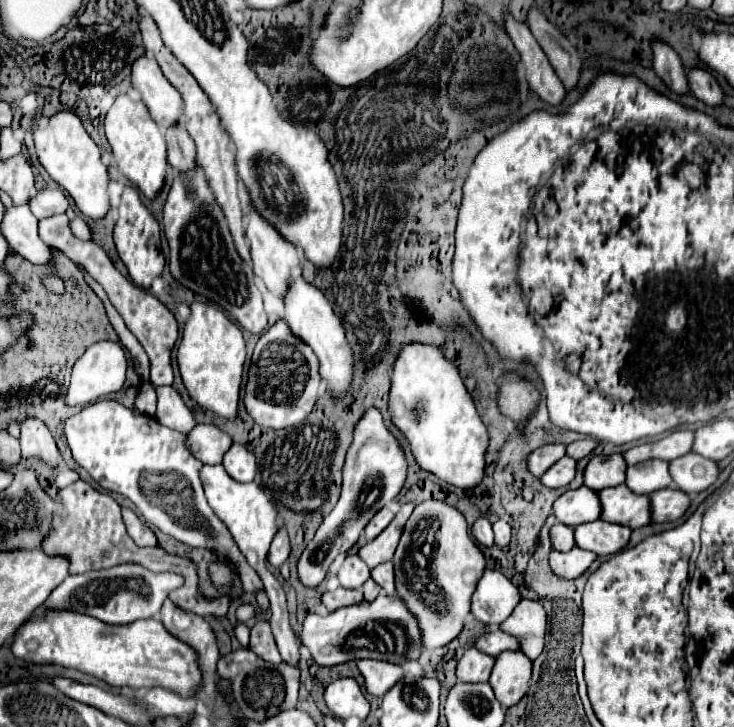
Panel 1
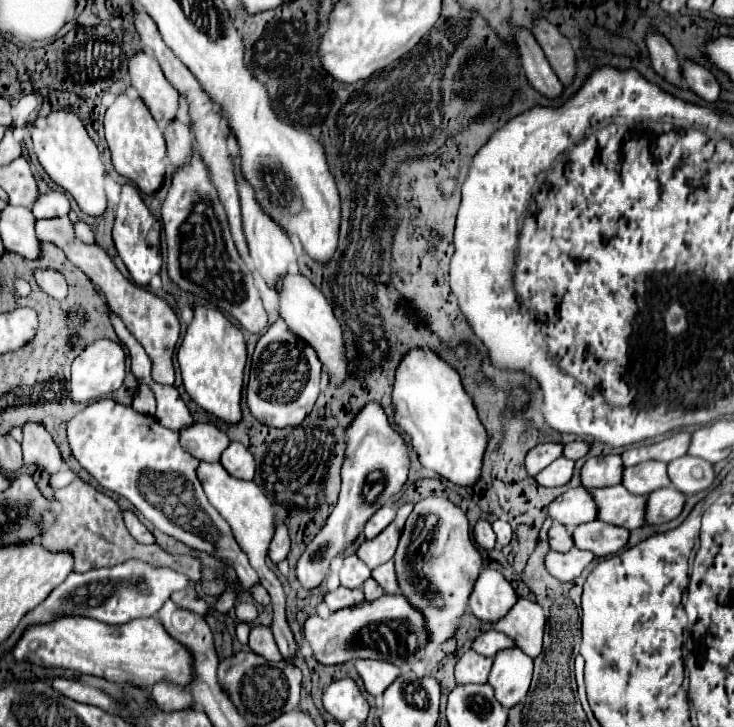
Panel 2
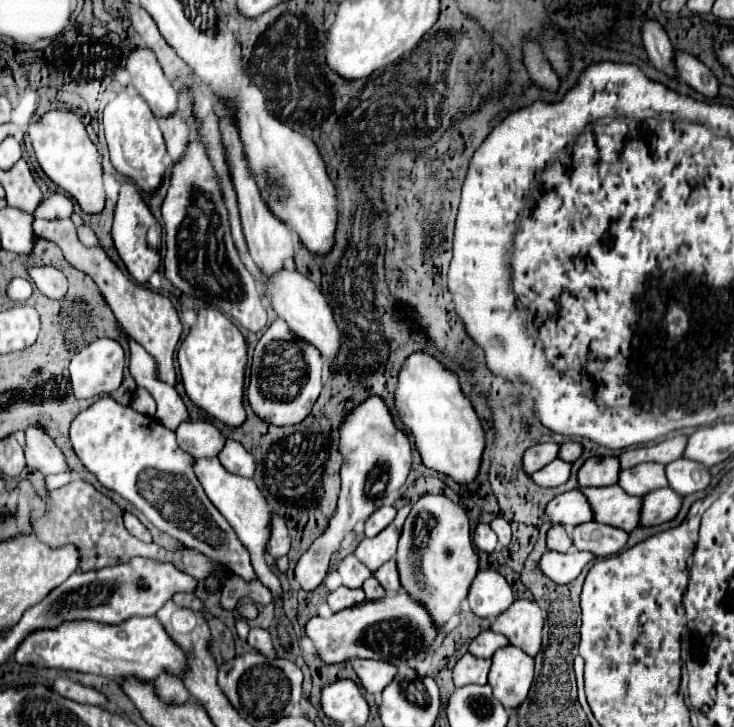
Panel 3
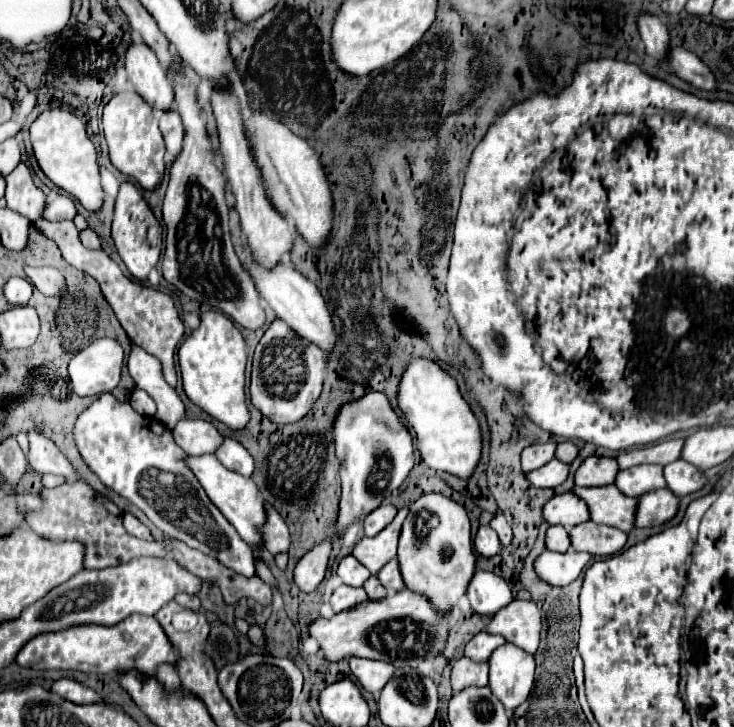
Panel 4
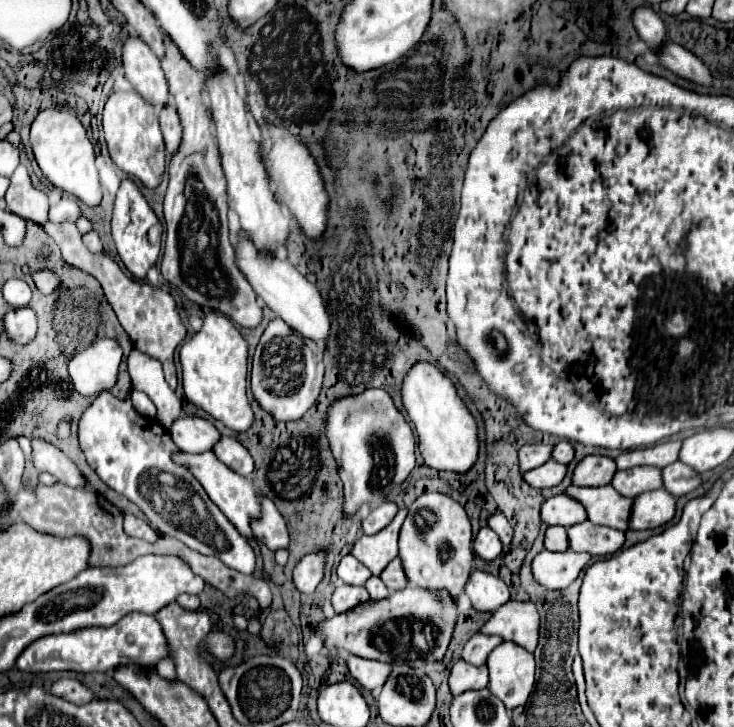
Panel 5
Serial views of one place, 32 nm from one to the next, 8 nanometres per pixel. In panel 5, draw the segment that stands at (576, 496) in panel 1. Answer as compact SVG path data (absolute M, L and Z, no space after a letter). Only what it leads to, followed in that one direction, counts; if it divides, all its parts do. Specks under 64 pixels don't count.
M560 494L560 496L548 498L542 504L540 518L548 526L564 526L564 528L570 528L574 524L584 522L586 520L586 512L584 512L584 508L580 508L580 504L576 504L576 500Z

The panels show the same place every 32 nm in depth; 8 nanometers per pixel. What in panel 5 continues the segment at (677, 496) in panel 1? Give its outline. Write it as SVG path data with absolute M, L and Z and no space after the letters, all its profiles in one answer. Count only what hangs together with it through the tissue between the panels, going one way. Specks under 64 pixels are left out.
M662 488L636 496L630 510L628 530L654 530L670 522L674 516L674 504L676 498Z

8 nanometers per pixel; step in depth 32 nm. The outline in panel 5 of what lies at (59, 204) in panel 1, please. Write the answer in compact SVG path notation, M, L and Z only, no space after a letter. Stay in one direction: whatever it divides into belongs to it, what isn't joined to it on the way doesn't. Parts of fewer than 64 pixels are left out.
M62 198L50 208L52 222L76 222L82 216L82 210L74 198Z

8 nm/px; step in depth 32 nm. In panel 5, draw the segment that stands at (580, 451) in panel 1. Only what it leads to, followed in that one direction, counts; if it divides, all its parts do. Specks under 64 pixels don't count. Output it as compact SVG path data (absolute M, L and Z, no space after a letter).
M558 442L552 450L552 460L560 464L568 464L574 458L574 446L570 442Z

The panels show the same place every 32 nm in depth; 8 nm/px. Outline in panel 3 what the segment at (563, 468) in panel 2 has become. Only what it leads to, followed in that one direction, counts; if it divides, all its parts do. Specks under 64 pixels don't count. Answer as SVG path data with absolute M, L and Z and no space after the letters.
M556 458L548 466L540 468L534 474L530 474L530 478L534 480L534 484L538 484L542 488L554 488L554 486L560 486L560 484L564 484L568 480L570 468L572 468L572 464Z

